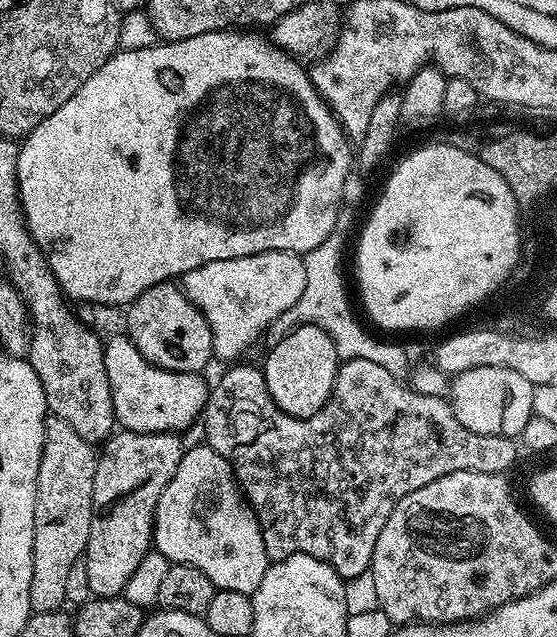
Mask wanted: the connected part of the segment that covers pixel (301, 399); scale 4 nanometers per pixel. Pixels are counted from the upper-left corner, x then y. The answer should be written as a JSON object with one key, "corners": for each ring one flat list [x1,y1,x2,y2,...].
{"corners":[[298,326,290,330,281,344,266,351,267,359,261,362,265,384,271,398,289,416,312,418,329,400,341,359,333,340,316,326]]}

